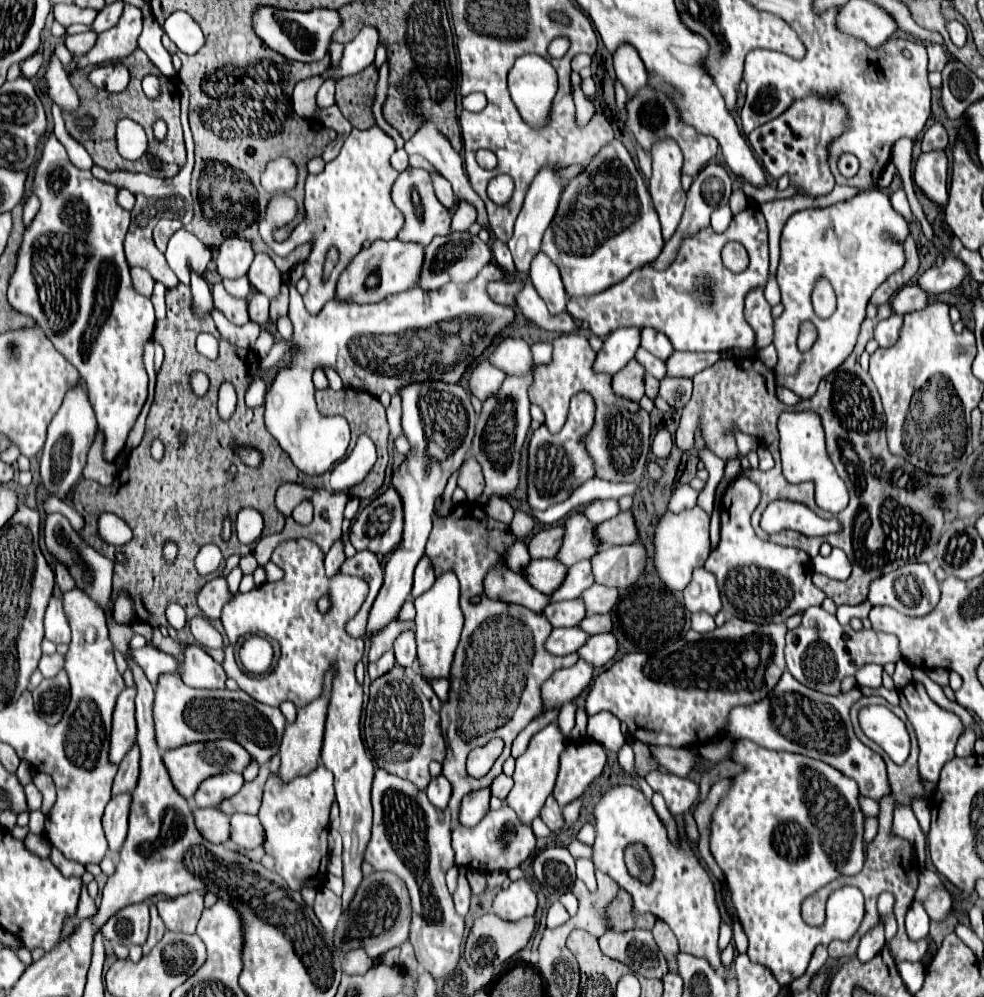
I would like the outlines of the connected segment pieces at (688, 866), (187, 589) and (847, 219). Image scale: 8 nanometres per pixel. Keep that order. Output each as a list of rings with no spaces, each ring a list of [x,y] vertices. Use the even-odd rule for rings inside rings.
[[[614,786],[610,788],[594,810],[596,820],[596,842],[592,862],[598,870],[608,874],[620,888],[632,896],[634,912],[652,912],[656,918],[664,920],[678,938],[680,952],[706,958],[712,968],[722,970],[720,952],[718,952],[718,934],[720,934],[720,908],[716,902],[714,884],[706,868],[696,858],[692,846],[686,838],[678,838],[678,844],[672,844],[664,822],[658,818],[652,802],[634,786]],[[630,842],[642,842],[654,860],[656,874],[650,886],[642,886],[630,878],[624,864],[624,848]]]
[[[190,288],[168,290],[166,292],[166,308],[168,308],[166,318],[162,322],[156,322],[156,330],[154,330],[154,340],[160,342],[162,348],[164,348],[164,360],[158,372],[155,398],[154,402],[152,402],[152,408],[150,408],[150,414],[147,417],[144,438],[142,438],[140,446],[130,452],[128,464],[124,466],[122,474],[118,474],[118,482],[114,482],[110,492],[108,492],[108,486],[90,484],[90,480],[82,478],[78,482],[78,486],[74,486],[74,490],[72,490],[72,504],[74,504],[76,512],[84,518],[84,528],[78,534],[87,544],[96,546],[96,550],[100,548],[100,544],[104,544],[104,540],[91,540],[98,534],[98,518],[100,518],[100,514],[112,512],[118,518],[124,518],[124,522],[132,528],[133,536],[128,544],[124,544],[124,546],[110,546],[110,544],[106,544],[104,548],[100,548],[100,552],[106,554],[106,558],[110,558],[110,560],[114,560],[114,552],[118,552],[118,550],[124,552],[126,558],[128,558],[126,566],[114,564],[114,586],[112,586],[112,600],[110,600],[108,610],[110,612],[114,610],[114,602],[116,602],[120,592],[128,592],[128,596],[134,602],[134,614],[136,614],[138,620],[148,622],[152,628],[166,626],[168,632],[170,632],[170,638],[195,645],[196,640],[192,638],[189,622],[192,616],[202,614],[202,610],[196,604],[196,594],[200,592],[200,588],[206,582],[206,580],[202,580],[202,576],[196,574],[196,568],[194,568],[194,558],[196,558],[198,550],[204,544],[216,544],[220,548],[223,554],[223,565],[220,565],[217,572],[213,575],[213,577],[218,577],[224,570],[225,561],[228,557],[234,554],[240,554],[240,556],[252,554],[252,550],[254,550],[254,544],[252,546],[244,546],[234,536],[232,536],[232,540],[228,544],[222,540],[220,536],[223,528],[222,520],[224,520],[226,514],[236,516],[244,506],[256,508],[262,514],[264,524],[266,524],[266,528],[264,528],[262,533],[263,536],[274,534],[274,532],[278,534],[280,530],[283,530],[286,522],[286,517],[278,512],[275,506],[275,494],[278,489],[276,488],[276,462],[280,462],[280,474],[284,474],[284,478],[292,478],[292,474],[288,474],[288,470],[284,470],[284,462],[292,462],[292,460],[288,458],[288,454],[284,454],[284,450],[280,448],[276,438],[270,436],[270,442],[268,442],[268,428],[264,426],[264,408],[262,406],[260,408],[248,408],[246,402],[244,402],[244,394],[246,394],[248,386],[252,384],[252,380],[258,374],[262,374],[262,378],[266,380],[266,386],[270,386],[272,378],[276,376],[276,370],[288,366],[288,360],[280,360],[274,368],[260,370],[260,358],[252,350],[238,354],[236,348],[230,342],[224,342],[224,340],[220,340],[220,354],[218,354],[218,358],[216,360],[208,360],[202,354],[198,354],[198,350],[196,350],[196,336],[200,332],[210,332],[216,338],[220,338],[220,336],[218,336],[218,330],[216,330],[212,318],[196,318],[196,314],[192,314]],[[194,371],[204,372],[210,378],[210,388],[208,388],[208,392],[203,397],[196,396],[192,391],[190,376]],[[222,382],[232,382],[234,388],[236,388],[236,394],[238,394],[236,412],[228,421],[223,421],[217,412],[218,388],[220,388]],[[180,434],[186,434],[186,442],[180,442]],[[156,438],[160,438],[162,444],[164,444],[164,458],[160,462],[156,462],[152,458],[152,454],[150,454],[150,446],[152,446],[152,442]],[[232,440],[236,440],[240,444],[256,446],[264,454],[262,466],[258,470],[252,470],[252,468],[244,466],[230,450]],[[231,458],[238,470],[234,482],[228,482],[227,473],[223,473],[227,472],[225,470],[229,468],[230,465],[228,464],[231,464]],[[168,540],[175,542],[178,548],[180,548],[180,556],[176,558],[174,564],[166,564],[166,560],[162,556],[163,545]],[[170,602],[182,604],[182,608],[188,614],[186,616],[187,624],[181,630],[170,628],[170,624],[166,622],[164,610],[166,610],[166,606]]]
[[[880,190],[858,194],[852,200],[838,202],[828,208],[800,210],[790,216],[790,220],[786,222],[786,226],[782,230],[782,242],[780,242],[782,256],[780,256],[780,266],[776,272],[776,280],[780,284],[782,304],[784,304],[782,316],[774,320],[774,346],[778,352],[778,364],[774,368],[774,374],[776,374],[778,386],[786,386],[788,390],[796,392],[798,396],[810,398],[816,392],[818,382],[822,378],[826,378],[830,372],[834,372],[840,364],[844,364],[844,360],[852,354],[852,350],[856,346],[856,338],[858,338],[860,326],[866,318],[866,304],[868,304],[870,296],[874,294],[874,290],[880,284],[886,282],[886,278],[890,278],[894,272],[898,272],[906,262],[902,242],[906,240],[908,234],[910,234],[908,224],[892,208],[890,198]],[[820,278],[828,278],[828,282],[832,282],[832,288],[836,290],[838,306],[830,318],[818,318],[816,312],[812,310],[812,286],[816,286],[816,282]],[[804,320],[814,322],[818,328],[818,340],[808,352],[800,352],[797,347],[798,326]]]

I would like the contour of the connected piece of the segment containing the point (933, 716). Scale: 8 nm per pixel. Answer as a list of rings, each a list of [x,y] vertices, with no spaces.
[[[912,680],[906,688],[900,690],[900,708],[906,712],[910,724],[914,726],[916,738],[918,738],[918,746],[920,746],[920,758],[918,758],[920,776],[926,782],[938,782],[942,766],[956,756],[954,748],[956,748],[958,738],[964,734],[966,726],[962,724],[962,720],[956,714],[952,714],[948,710],[942,710],[934,700],[930,700],[928,694],[926,694],[924,684],[916,682],[916,680]]]

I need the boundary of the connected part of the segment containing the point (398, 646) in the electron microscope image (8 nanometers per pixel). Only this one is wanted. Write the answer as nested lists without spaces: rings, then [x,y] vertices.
[[[404,632],[396,638],[394,654],[396,654],[396,664],[400,664],[400,666],[412,666],[414,664],[414,660],[416,660],[414,632]]]

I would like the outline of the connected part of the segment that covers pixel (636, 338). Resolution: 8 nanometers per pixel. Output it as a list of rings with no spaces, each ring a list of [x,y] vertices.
[[[632,326],[614,330],[604,340],[604,348],[598,352],[594,370],[616,374],[636,356],[638,348],[640,348],[640,330]]]

